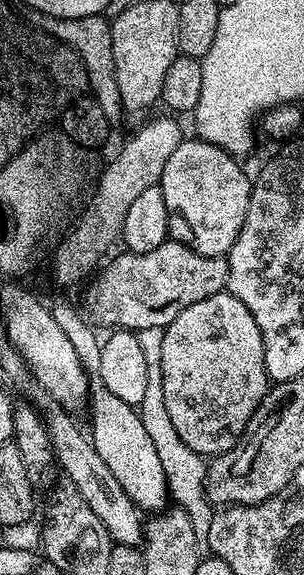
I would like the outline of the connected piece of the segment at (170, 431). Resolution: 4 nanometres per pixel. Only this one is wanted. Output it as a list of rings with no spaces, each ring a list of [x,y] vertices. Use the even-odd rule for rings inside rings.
[[[157,330],[152,334],[153,347],[151,343],[152,357],[148,361],[147,390],[146,396],[138,406],[138,412],[145,430],[147,430],[160,458],[160,462],[166,473],[168,492],[172,500],[178,502],[178,508],[185,511],[191,517],[191,525],[194,526],[195,537],[198,548],[206,548],[210,537],[211,521],[215,514],[213,504],[207,495],[207,468],[208,462],[204,456],[195,453],[187,448],[175,430],[175,425],[171,423],[171,417],[167,411],[167,405],[163,396],[163,339],[164,330]]]

